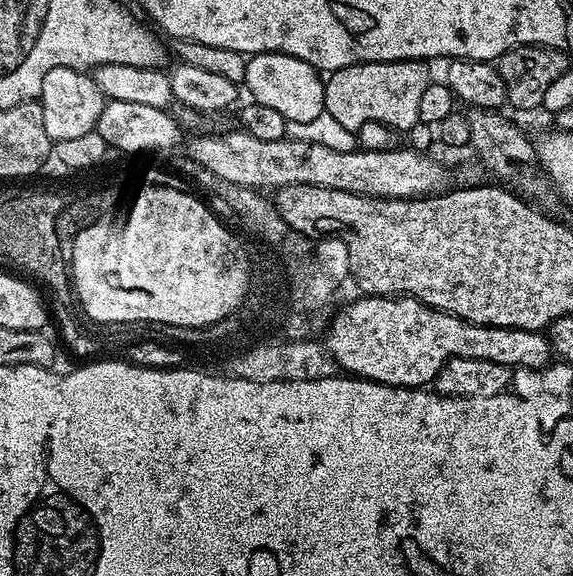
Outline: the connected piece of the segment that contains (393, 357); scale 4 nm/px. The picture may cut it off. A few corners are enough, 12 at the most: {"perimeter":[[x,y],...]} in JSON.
{"perimeter":[[360,296],[326,329],[345,375],[424,388],[452,358],[542,368],[539,330]]}

